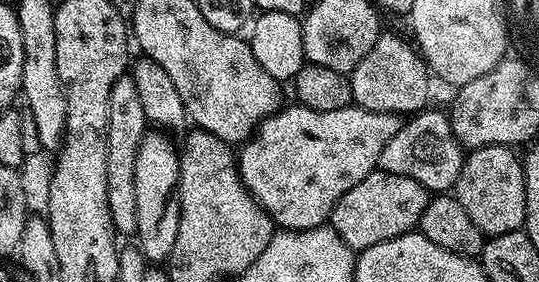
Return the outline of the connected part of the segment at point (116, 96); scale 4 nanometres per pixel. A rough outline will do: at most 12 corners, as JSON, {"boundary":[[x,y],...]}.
{"boundary":[[134,80],[112,84],[108,208],[119,235],[136,231],[136,152],[148,123]]}

